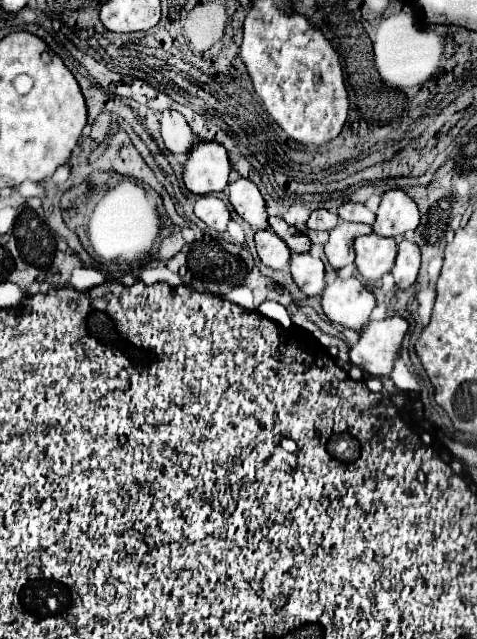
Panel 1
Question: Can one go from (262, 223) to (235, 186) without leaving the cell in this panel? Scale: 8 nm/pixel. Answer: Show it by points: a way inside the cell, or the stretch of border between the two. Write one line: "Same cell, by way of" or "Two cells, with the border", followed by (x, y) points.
Same cell, by way of (250, 205)

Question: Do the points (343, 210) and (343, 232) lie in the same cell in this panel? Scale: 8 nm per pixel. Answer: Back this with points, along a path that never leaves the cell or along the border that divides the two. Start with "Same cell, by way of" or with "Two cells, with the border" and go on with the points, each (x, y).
Two cells, with the border (339, 220), (372, 226)

